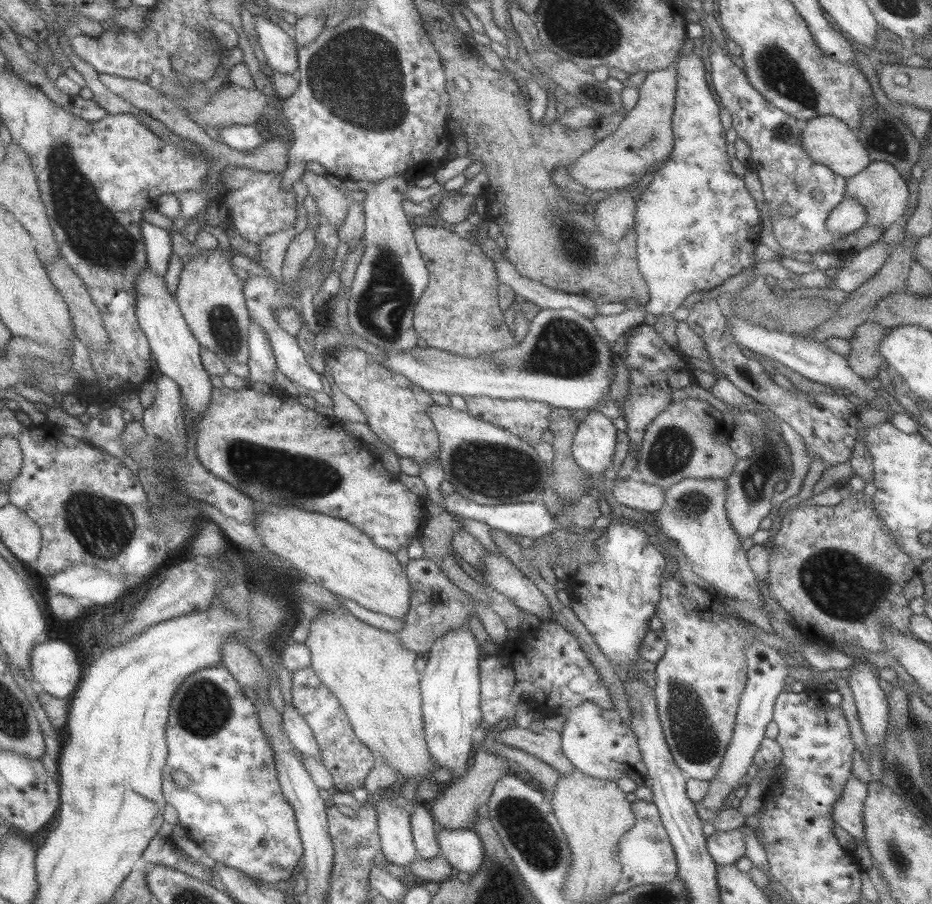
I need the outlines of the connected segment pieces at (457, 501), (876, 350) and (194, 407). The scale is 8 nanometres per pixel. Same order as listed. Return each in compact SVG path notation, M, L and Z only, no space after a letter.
M454 490L453 494L448 495L446 505L448 511L455 512L464 518L472 518L472 520L479 520L485 522L491 528L503 530L510 535L518 535L523 537L527 542L536 538L541 538L544 534L552 532L559 528L559 524L555 522L551 512L548 512L546 505L542 502L515 502L508 504L497 504L490 506L489 504L478 504L459 492Z
M872 321L857 326L853 338L849 340L852 352L846 356L857 375L865 379L880 379L879 371L887 370L889 362L880 354L880 343L889 330Z
M149 265L142 270L135 282L135 307L137 321L148 338L159 372L178 383L192 412L192 426L195 431L195 422L205 413L214 387L210 382L210 374L201 361L202 347L192 335L176 297L166 288L165 278L156 276Z

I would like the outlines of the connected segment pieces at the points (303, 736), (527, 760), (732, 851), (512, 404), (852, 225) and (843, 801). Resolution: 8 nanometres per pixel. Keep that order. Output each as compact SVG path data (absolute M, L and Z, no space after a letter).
M286 703L283 716L283 729L287 732L288 739L292 742L303 756L310 756L322 762L320 747L314 737L312 729L304 721L304 718L297 712L292 704Z
M491 738L484 740L482 749L488 750L489 753L500 754L500 756L506 759L511 759L513 763L523 766L528 770L532 778L536 778L540 782L540 788L549 795L555 790L562 776L561 772L558 772L555 768L546 764L546 762L542 762L542 760L522 750L493 741Z
M744 826L730 832L715 832L707 837L710 856L718 865L735 864L746 852Z
M463 396L468 407L468 412L474 418L498 425L512 434L518 435L529 445L542 441L542 434L550 428L550 415L553 406L540 401L514 399L501 400L490 398L489 396Z
M845 197L826 220L826 231L832 235L849 236L866 225L866 211L852 197Z
M853 774L845 784L843 793L833 804L832 821L838 824L848 834L854 838L859 838L865 844L866 831L864 831L864 799L868 792L866 782L860 782Z

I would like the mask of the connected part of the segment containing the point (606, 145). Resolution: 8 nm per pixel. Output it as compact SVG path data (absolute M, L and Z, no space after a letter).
M671 66L663 70L655 70L646 75L639 88L639 99L624 117L618 129L607 137L598 140L597 143L582 156L578 157L569 167L568 174L572 180L585 188L593 191L609 191L613 188L634 187L647 172L654 168L655 162L666 160L674 146L672 117L675 109L675 96L677 87L677 72Z

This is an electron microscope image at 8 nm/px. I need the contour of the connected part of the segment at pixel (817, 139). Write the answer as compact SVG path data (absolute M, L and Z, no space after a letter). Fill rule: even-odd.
M822 115L807 120L801 130L801 145L805 154L809 154L814 162L826 165L834 174L845 179L851 179L872 162L868 151L857 139L856 131L832 115Z

